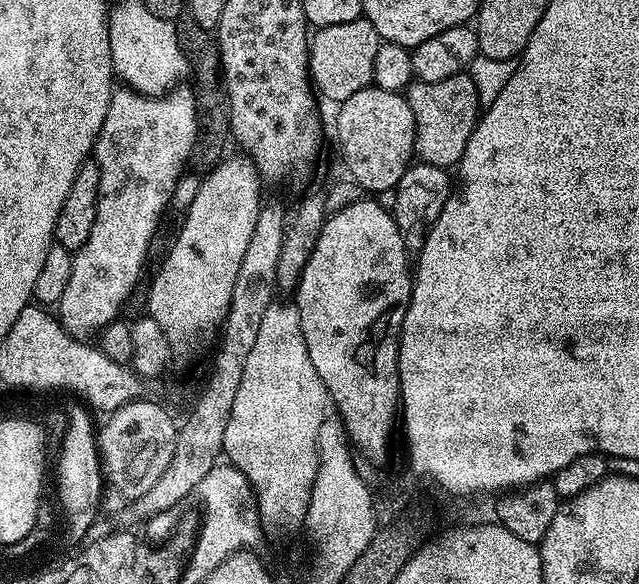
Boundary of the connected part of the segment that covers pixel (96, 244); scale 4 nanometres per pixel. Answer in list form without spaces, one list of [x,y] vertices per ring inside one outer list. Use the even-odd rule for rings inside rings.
[[[125,86],[115,87],[110,95],[110,105],[108,114],[104,118],[104,126],[100,126],[100,134],[94,139],[94,150],[92,158],[100,166],[100,190],[98,191],[98,205],[96,206],[96,222],[92,226],[92,234],[88,242],[73,253],[72,278],[68,278],[68,286],[64,286],[64,294],[59,298],[56,305],[57,319],[61,320],[62,327],[75,338],[86,338],[89,332],[97,333],[108,324],[119,319],[122,307],[126,304],[126,299],[134,292],[134,287],[138,284],[138,279],[142,276],[142,267],[146,264],[146,255],[150,252],[150,243],[154,240],[154,235],[158,232],[158,219],[171,207],[170,200],[173,192],[177,188],[178,180],[187,171],[194,154],[194,145],[198,143],[198,133],[200,131],[200,121],[198,119],[198,102],[194,98],[193,91],[189,87],[179,86],[167,96],[143,96],[141,92],[136,92],[132,88]]]

